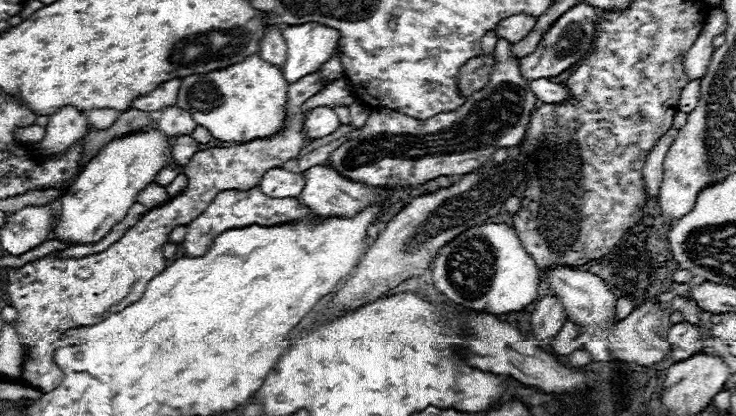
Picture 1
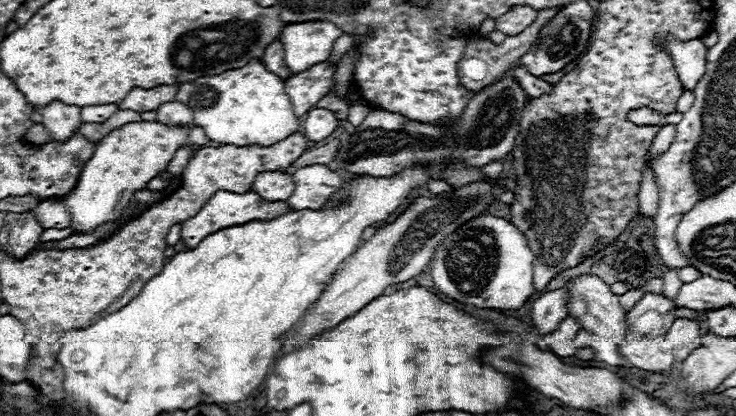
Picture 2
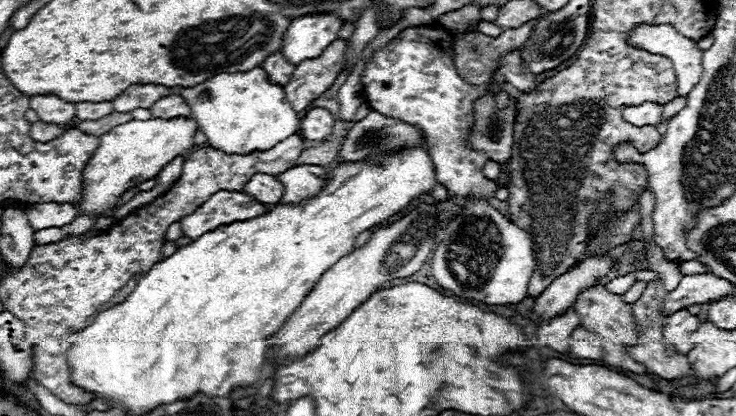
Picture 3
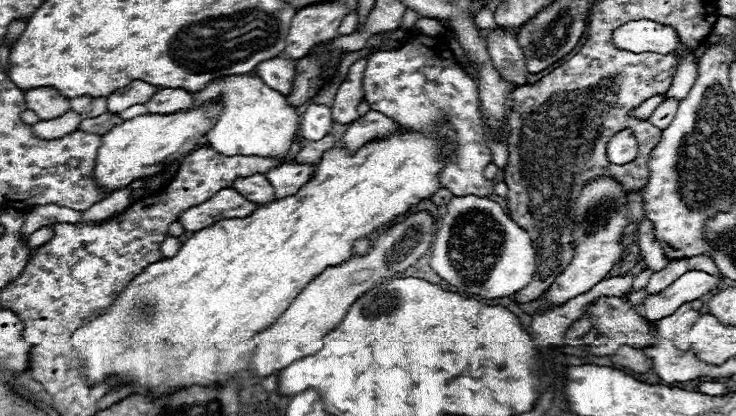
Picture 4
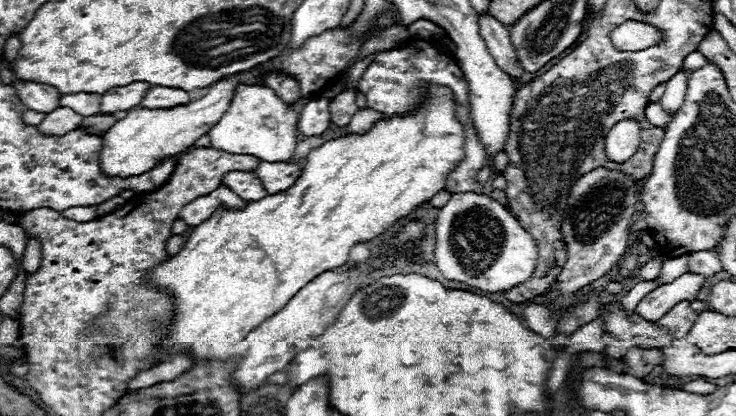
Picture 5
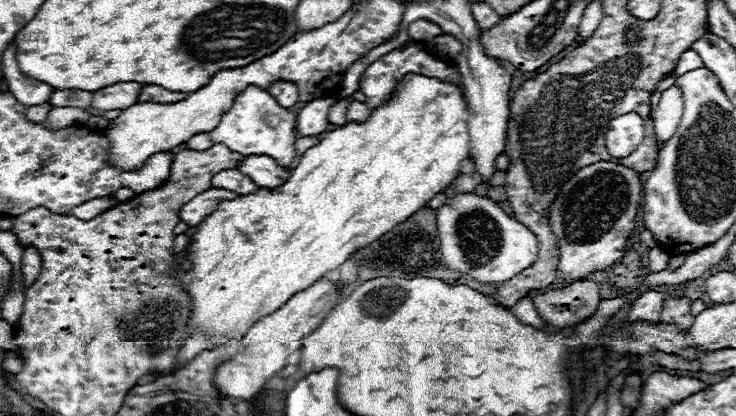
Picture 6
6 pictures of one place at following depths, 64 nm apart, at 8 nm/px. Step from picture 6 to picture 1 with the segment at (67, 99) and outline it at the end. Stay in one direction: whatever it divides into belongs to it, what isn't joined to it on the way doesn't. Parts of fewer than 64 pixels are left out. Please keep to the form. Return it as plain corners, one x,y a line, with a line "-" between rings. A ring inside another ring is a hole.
90,110
86,112
86,118
92,126
96,126
98,130
104,130
116,122
118,112
116,110

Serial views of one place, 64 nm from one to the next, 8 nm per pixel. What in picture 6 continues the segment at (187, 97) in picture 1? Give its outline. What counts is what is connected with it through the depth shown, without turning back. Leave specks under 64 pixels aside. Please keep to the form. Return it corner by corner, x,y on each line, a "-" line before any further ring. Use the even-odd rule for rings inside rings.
248,86
234,98
232,108
220,118
220,124
208,136
214,144
224,144
232,152
243,156
270,156
280,166
290,166
296,158
296,114
282,108
268,90
256,86

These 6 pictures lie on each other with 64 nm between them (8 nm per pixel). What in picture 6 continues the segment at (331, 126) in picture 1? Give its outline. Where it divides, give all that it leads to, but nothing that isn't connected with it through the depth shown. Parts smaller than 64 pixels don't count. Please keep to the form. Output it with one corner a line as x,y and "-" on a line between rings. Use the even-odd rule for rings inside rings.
326,96
320,100
308,102
302,112
296,116
296,130
300,136
322,134
328,128
328,108
336,102
336,98

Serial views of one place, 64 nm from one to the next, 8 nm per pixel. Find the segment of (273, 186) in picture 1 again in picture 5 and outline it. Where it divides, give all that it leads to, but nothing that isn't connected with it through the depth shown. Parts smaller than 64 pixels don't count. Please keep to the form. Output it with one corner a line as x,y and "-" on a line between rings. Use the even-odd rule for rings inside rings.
230,172
224,176
224,186
230,186
230,190
246,200
260,200
268,196
262,180
252,172

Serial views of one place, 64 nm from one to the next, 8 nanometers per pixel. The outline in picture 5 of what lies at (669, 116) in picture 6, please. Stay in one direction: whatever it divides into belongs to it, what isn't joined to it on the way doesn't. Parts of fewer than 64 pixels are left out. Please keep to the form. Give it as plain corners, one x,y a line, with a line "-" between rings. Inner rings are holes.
680,70
678,74
674,74
674,80
670,80
670,82
666,84
666,92
664,92
660,104
662,104
666,110
670,110
672,114
676,114
678,108
682,106
682,102
684,102
684,94
686,94
690,76
692,76
690,70
686,70
686,72

